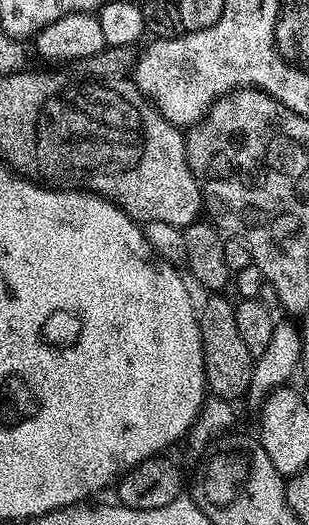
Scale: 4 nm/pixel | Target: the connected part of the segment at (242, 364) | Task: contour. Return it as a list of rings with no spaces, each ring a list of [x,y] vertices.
[[[220,293],[208,297],[204,303],[204,311],[199,312],[200,340],[204,350],[204,377],[206,387],[213,396],[229,400],[245,398],[248,395],[248,386],[252,380],[254,360],[250,349],[238,334],[238,321],[234,321],[236,308],[233,300],[223,299]]]

